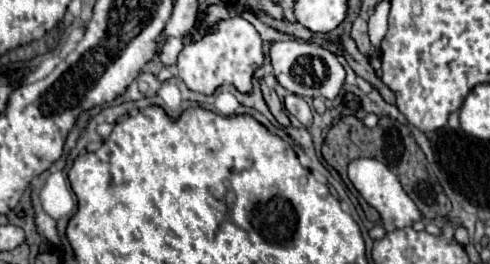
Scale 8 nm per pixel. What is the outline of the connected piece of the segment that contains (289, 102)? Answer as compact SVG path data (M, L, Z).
M288 94L284 98L284 106L288 110L288 114L296 116L306 128L312 124L312 112L310 112L310 106L306 104L306 100L302 96L296 96L296 94Z

